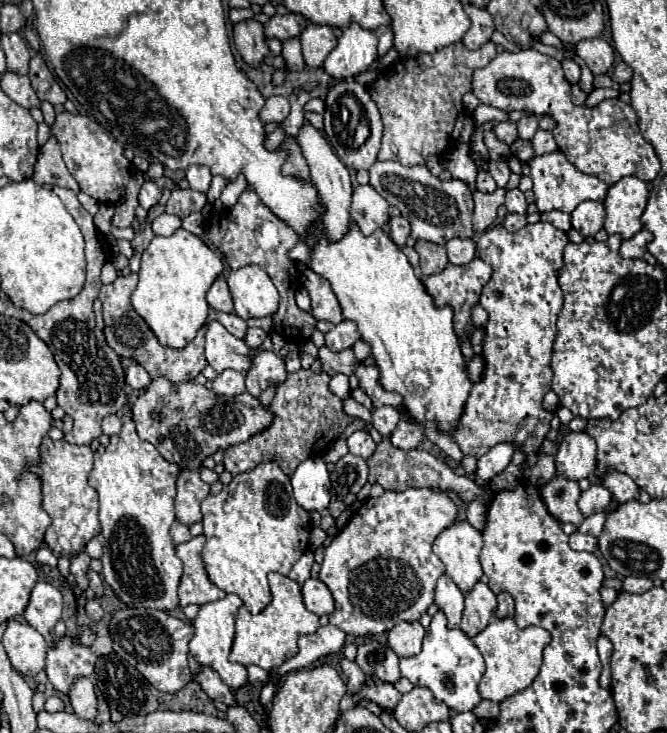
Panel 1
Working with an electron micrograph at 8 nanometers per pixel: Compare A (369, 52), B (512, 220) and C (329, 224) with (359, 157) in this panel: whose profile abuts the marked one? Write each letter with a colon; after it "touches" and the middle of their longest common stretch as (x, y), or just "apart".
A: touches (344, 79)
B: apart
C: touches (335, 153)

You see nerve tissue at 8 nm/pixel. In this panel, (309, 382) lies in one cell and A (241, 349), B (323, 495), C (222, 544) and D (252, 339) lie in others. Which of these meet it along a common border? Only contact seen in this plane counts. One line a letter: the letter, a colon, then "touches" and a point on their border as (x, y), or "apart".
A: apart
B: touches (303, 461)
C: touches (260, 463)
D: apart

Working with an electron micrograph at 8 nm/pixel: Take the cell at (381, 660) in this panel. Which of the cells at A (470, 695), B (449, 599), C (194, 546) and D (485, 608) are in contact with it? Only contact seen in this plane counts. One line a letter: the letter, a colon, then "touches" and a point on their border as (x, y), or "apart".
A: touches (399, 668)
B: apart
C: apart
D: apart

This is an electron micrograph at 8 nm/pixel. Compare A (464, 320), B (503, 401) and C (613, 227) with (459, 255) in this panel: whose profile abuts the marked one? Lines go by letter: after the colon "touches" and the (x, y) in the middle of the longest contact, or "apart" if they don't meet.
A: touches (462, 265)
B: touches (475, 247)
C: apart

